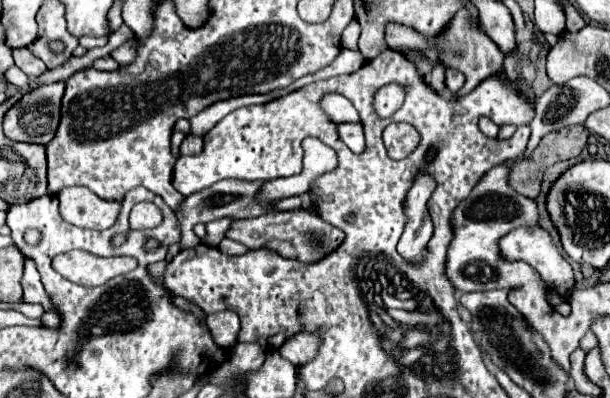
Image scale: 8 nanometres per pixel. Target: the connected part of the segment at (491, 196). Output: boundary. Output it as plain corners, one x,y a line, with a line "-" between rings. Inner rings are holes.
508,166
502,168
492,168
490,172
486,172
476,188
472,188
470,196
466,200
462,200
456,210
452,212
452,234
454,238
448,244
448,252
446,252
446,276
450,280
450,284
454,286
454,290
460,292
474,292
474,290
508,290
508,300
510,304
520,310
520,314
524,316
524,320
544,338
544,342
550,348
550,356
552,360
556,360
556,364
562,368
567,374
571,370
570,354
572,350
578,346
580,338
588,332
588,322
586,318
564,318
560,314
554,314
552,306
546,302
546,286
542,282
542,278
538,276
538,272
534,268
530,268
524,262
506,262
500,252
498,252
498,240
508,234
512,228
518,226
536,226
538,222
538,212
536,212
536,202
520,196
516,190
512,190
508,186

